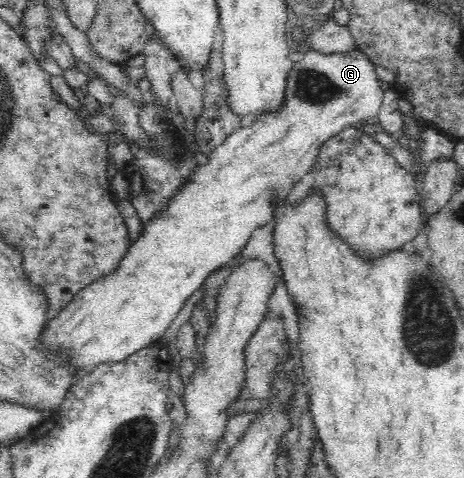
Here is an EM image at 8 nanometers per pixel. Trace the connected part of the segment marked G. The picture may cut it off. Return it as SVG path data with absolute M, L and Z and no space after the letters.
M309 48L310 50L305 53L305 56L294 63L291 72L289 73L285 101L282 104L282 109L276 109L274 113L263 113L262 117L257 117L252 123L247 123L244 126L239 127L233 134L230 134L224 141L212 150L210 154L211 162L196 167L195 174L188 179L187 183L184 183L183 187L172 196L172 200L169 203L166 213L159 215L157 218L150 220L142 229L142 236L134 242L121 260L120 265L116 267L115 271L112 271L110 275L104 275L103 278L96 279L89 286L86 286L83 290L80 290L74 299L67 305L67 308L61 310L51 318L51 322L47 322L41 330L41 336L37 338L39 344L37 344L37 351L40 351L41 347L45 347L45 351L49 353L51 359L57 359L57 361L63 361L65 367L71 369L73 373L73 380L79 380L83 376L87 376L96 366L103 365L104 363L123 362L127 360L132 354L139 352L145 346L151 345L153 342L163 338L163 333L171 322L175 320L175 316L179 314L179 310L183 308L183 304L187 302L187 299L193 292L197 292L202 287L207 277L213 272L227 264L231 260L235 260L244 250L244 246L247 244L252 232L255 229L265 226L268 221L274 218L274 209L287 195L293 190L293 186L309 173L311 166L315 164L315 158L318 157L319 149L323 146L323 143L332 136L339 134L345 127L359 126L365 123L369 123L374 118L378 117L383 102L385 90L381 87L381 79L375 71L376 64L359 49L353 49L352 52L345 53L332 53L325 54L317 51L316 49Z

